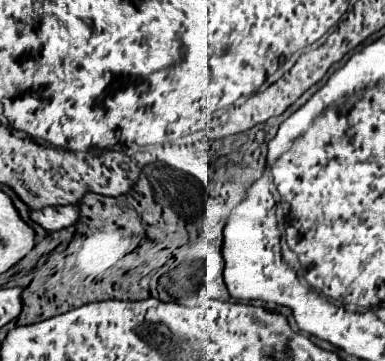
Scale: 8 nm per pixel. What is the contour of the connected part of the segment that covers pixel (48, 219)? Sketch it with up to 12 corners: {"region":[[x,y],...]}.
{"region":[[49,206],[31,212],[47,232],[67,228],[79,218],[77,206]]}

